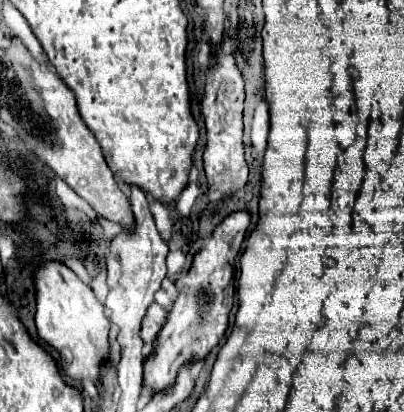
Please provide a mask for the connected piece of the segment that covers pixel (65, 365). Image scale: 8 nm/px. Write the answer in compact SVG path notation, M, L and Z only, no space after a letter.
M44 261L36 269L36 329L38 337L60 353L60 367L68 377L100 385L102 367L110 361L110 321L92 289L64 263Z

